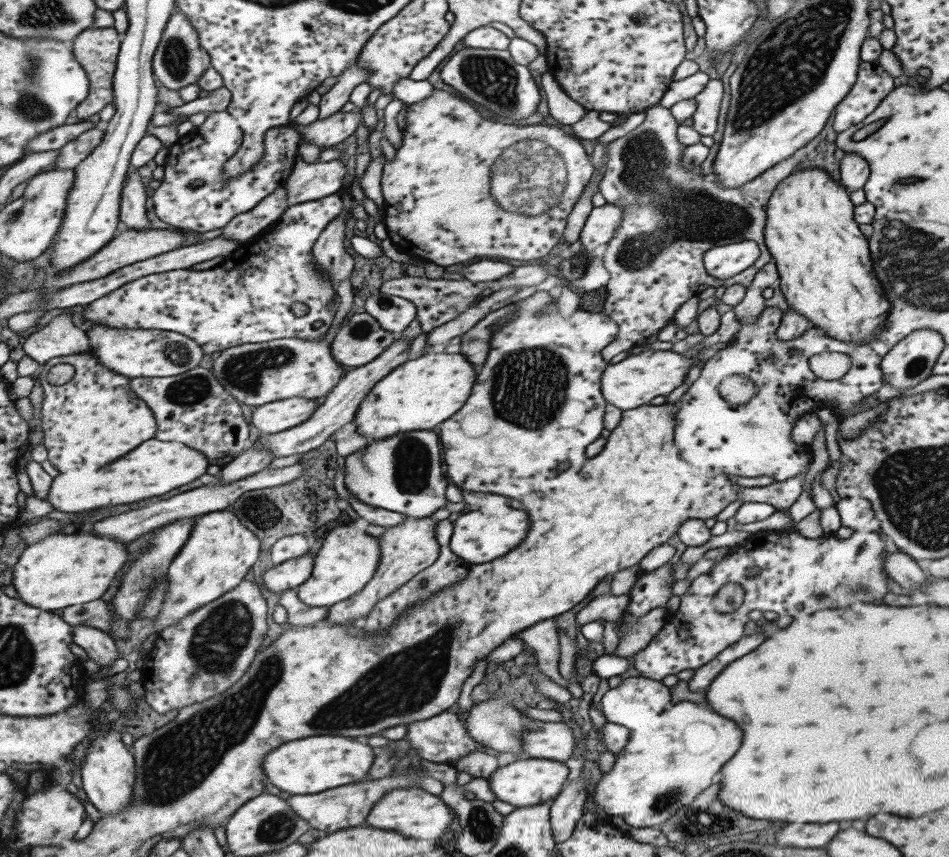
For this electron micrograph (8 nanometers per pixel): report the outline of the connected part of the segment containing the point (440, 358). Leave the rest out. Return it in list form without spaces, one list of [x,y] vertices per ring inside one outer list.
[[[427,350],[419,357],[406,360],[403,364],[396,366],[373,385],[373,388],[362,398],[352,418],[355,430],[371,441],[389,438],[392,434],[408,430],[430,430],[439,422],[446,421],[451,414],[455,414],[463,406],[463,402],[467,400],[471,392],[475,378],[473,365],[461,352],[448,354],[442,350],[435,354]]]

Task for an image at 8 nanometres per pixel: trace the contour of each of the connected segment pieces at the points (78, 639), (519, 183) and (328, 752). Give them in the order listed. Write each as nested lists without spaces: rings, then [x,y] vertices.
[[[82,624],[72,626],[71,640],[73,644],[85,651],[88,658],[93,660],[95,667],[98,666],[101,670],[111,666],[119,654],[114,646],[115,640],[97,628]]]
[[[433,89],[431,94],[421,102],[408,104],[408,106],[409,108],[405,112],[405,128],[402,129],[401,146],[395,149],[393,160],[383,162],[380,177],[380,189],[384,200],[382,222],[387,230],[387,238],[399,252],[445,268],[453,264],[469,262],[469,260],[475,264],[475,262],[483,262],[483,260],[493,260],[493,262],[521,260],[523,262],[523,260],[538,259],[545,257],[551,248],[560,242],[566,226],[566,218],[582,190],[590,181],[589,178],[594,170],[589,161],[590,158],[585,154],[585,150],[577,138],[557,126],[547,126],[544,123],[515,126],[501,124],[491,118],[483,118],[474,106],[469,102],[464,102],[463,98],[455,98],[453,94],[438,89]]]
[[[327,735],[299,738],[273,748],[261,761],[266,780],[289,794],[315,794],[363,780],[374,759],[371,747],[360,738]]]

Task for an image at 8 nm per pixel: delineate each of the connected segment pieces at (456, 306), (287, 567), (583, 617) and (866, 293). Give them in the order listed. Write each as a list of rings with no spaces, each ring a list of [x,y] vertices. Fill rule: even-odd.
[[[467,265],[458,270],[464,279],[462,280],[445,280],[445,279],[428,279],[427,277],[403,276],[385,282],[380,290],[383,293],[399,296],[413,303],[416,308],[416,319],[422,332],[429,332],[432,328],[441,326],[450,320],[453,320],[460,312],[467,307],[471,307],[484,289],[485,282],[471,282],[467,278]]]
[[[308,552],[281,564],[272,565],[261,576],[263,589],[277,594],[289,589],[296,590],[311,576],[312,566],[313,557]]]
[[[595,595],[576,615],[575,624],[583,625],[599,619],[620,622],[627,611],[629,596]]]
[[[821,168],[797,170],[779,182],[769,195],[765,205],[764,242],[775,263],[786,304],[810,320],[813,327],[821,329],[825,336],[856,346],[876,339],[874,336],[882,329],[889,306],[873,276],[869,245],[852,217],[853,207],[846,188],[839,181],[831,180]]]

